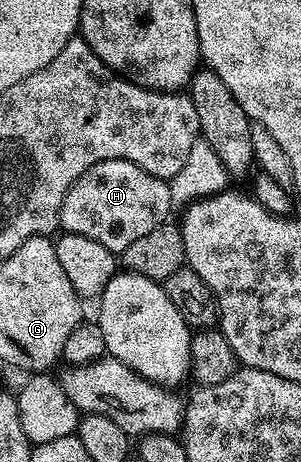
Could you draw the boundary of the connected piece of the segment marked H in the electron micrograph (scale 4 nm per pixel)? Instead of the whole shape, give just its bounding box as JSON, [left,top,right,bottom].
[60,160,174,254]

